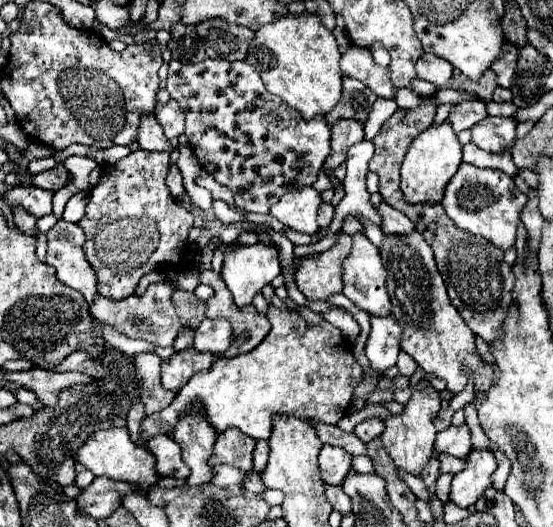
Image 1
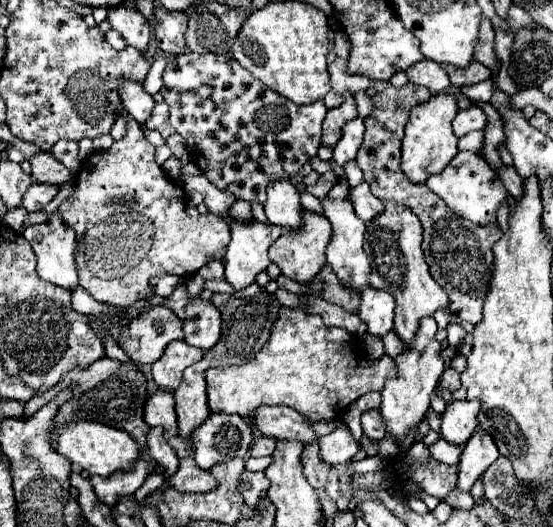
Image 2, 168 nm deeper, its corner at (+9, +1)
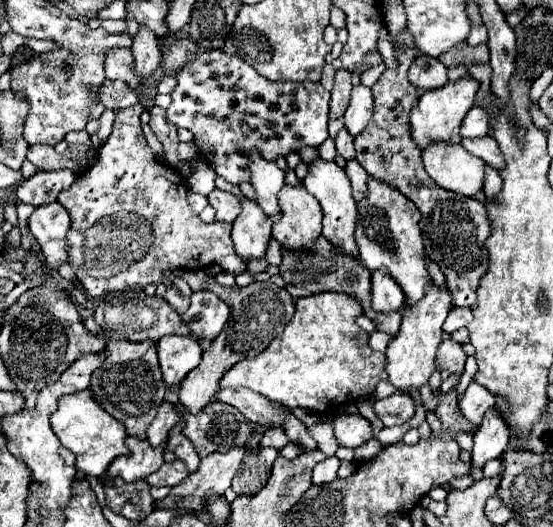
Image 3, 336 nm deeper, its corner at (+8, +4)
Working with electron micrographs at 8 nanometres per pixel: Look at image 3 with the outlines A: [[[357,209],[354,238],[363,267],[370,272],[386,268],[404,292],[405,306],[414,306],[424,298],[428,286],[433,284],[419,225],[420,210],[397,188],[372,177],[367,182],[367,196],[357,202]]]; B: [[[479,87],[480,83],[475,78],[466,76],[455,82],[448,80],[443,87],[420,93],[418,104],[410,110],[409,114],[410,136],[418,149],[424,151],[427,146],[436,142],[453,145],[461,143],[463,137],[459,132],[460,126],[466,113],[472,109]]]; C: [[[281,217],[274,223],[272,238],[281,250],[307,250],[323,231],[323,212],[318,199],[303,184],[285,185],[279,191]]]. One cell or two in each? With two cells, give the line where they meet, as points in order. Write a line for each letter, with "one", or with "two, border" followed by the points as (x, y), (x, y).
A: one
B: one
C: one

